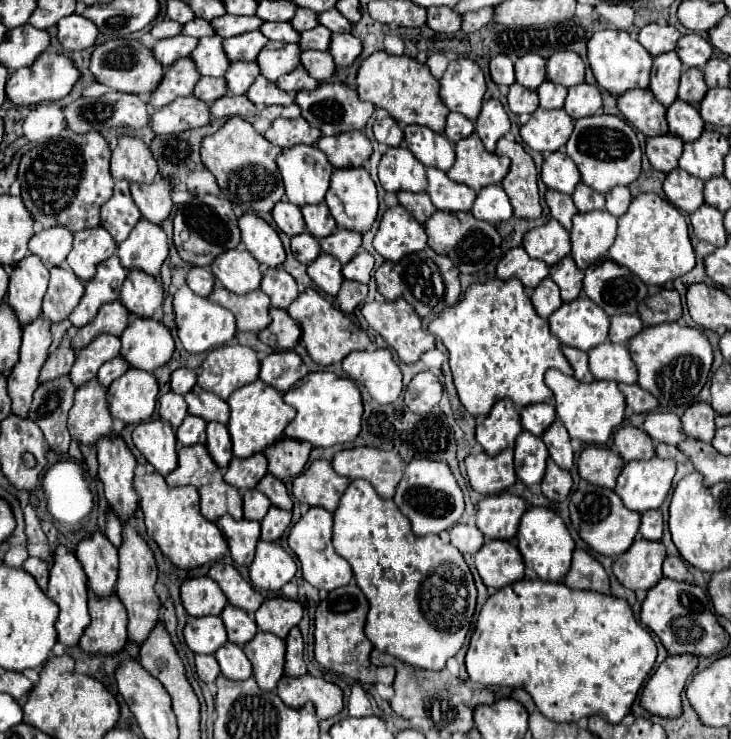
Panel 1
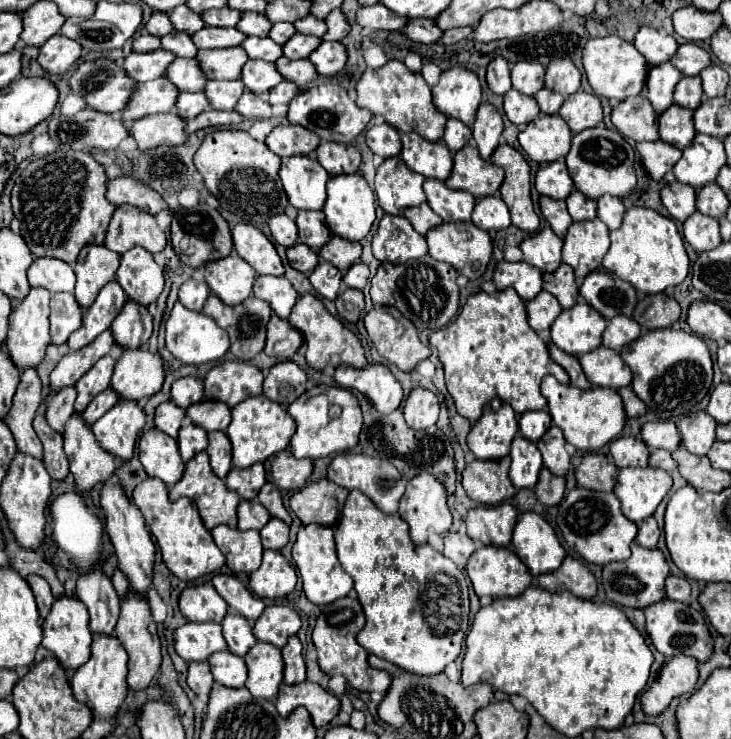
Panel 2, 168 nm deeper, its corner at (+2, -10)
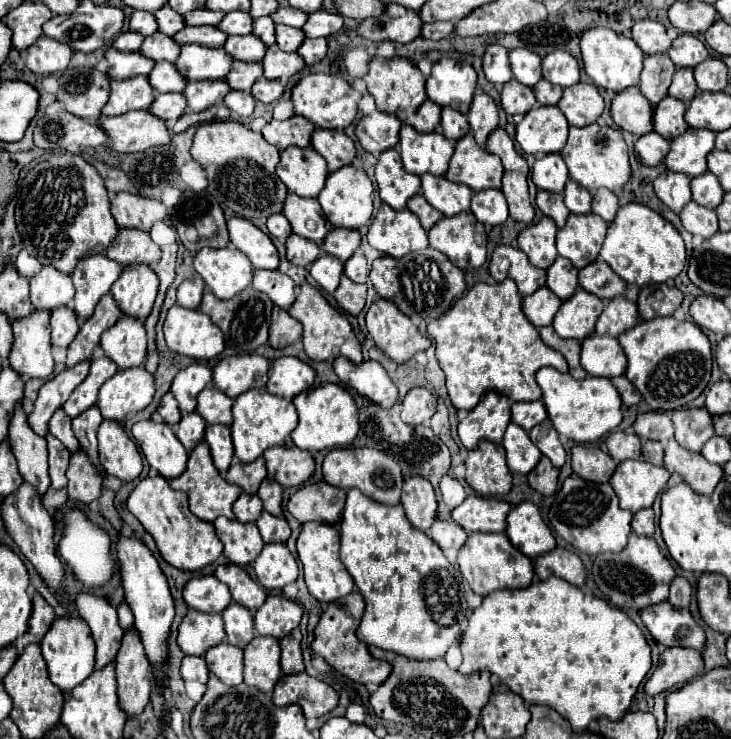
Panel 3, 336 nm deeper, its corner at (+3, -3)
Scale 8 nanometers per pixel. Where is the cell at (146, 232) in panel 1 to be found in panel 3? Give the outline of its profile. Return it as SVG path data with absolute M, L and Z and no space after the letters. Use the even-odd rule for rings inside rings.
M146 263L126 265L112 285L112 295L120 305L120 311L130 317L144 319L150 315L158 293L160 279Z

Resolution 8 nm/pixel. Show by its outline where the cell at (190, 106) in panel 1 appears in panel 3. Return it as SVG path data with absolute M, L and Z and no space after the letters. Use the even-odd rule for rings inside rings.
M128 111L118 117L106 117L98 123L110 137L110 147L118 153L138 153L172 139L166 121L150 111Z

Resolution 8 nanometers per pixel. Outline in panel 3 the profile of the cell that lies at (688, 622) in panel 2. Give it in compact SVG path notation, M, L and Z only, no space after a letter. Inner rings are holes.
M664 601L646 607L640 615L650 635L664 647L692 647L702 651L706 645L706 635L688 609L678 609Z

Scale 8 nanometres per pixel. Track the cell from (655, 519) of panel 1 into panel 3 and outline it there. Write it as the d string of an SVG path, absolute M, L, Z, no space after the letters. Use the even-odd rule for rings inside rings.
M640 509L632 519L632 529L638 535L652 537L654 535L654 511L652 509Z

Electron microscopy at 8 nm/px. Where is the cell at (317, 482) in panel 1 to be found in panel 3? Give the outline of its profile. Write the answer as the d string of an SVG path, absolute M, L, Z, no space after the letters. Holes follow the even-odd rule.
M308 485L298 489L290 501L288 511L300 521L320 521L320 523L336 523L342 515L346 503L346 491L330 485Z

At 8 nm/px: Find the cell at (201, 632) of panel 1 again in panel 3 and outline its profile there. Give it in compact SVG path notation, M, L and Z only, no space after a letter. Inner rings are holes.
M188 611L178 627L178 645L186 655L204 655L210 647L224 641L222 615Z

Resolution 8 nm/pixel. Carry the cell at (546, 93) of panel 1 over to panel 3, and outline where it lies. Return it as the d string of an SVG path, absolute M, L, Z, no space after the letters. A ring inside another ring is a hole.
M538 81L534 87L532 87L536 99L540 105L556 105L562 97L562 87L560 85L552 85L550 81Z

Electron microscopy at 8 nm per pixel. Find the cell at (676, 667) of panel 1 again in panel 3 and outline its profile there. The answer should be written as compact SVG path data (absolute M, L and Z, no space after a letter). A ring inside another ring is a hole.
M670 647L660 655L660 663L652 677L646 681L644 691L646 695L654 697L674 687L686 685L704 669L704 661L700 651L684 649L684 647Z

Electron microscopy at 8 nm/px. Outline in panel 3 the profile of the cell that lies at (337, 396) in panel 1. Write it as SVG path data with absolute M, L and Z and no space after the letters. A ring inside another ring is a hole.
M320 385L310 387L294 397L294 405L298 411L298 425L292 431L292 441L296 447L306 451L348 447L358 433L358 409L352 395L340 385Z

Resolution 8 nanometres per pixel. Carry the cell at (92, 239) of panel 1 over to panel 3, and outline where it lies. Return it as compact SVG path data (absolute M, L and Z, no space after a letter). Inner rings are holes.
M104 253L88 255L78 261L72 279L74 279L74 311L80 317L80 321L86 321L92 313L96 303L102 295L106 295L116 281L116 275L120 275L122 265L116 261L110 261Z

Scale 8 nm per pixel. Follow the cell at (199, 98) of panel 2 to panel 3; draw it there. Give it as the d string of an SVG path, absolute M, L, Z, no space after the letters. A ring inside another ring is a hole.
M160 93L150 107L150 113L158 115L160 119L176 121L188 107L184 93Z

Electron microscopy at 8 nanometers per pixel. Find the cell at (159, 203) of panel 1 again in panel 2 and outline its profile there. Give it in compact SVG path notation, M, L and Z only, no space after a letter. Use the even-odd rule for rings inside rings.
M121 206L115 210L105 238L105 246L109 250L125 254L129 248L141 246L151 254L159 254L165 244L165 234L159 230L155 216L133 206Z

